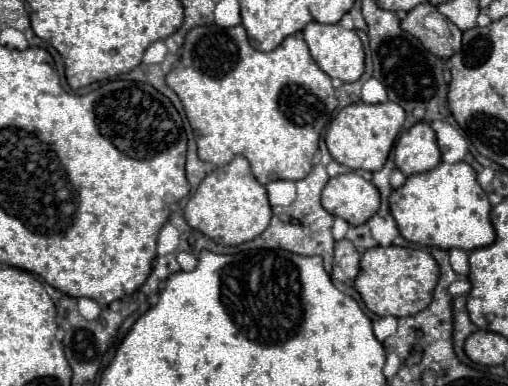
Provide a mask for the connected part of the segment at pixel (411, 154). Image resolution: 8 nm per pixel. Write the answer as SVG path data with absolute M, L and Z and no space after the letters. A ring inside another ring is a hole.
M416 122L398 136L394 146L394 162L404 176L428 172L440 162L436 134L428 122Z

